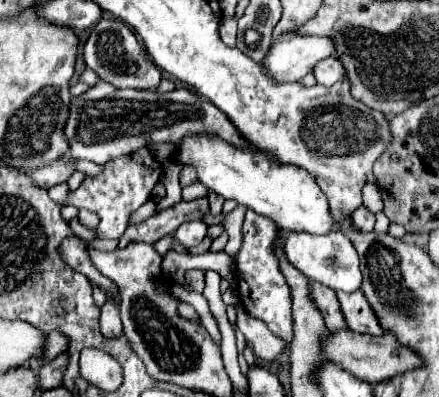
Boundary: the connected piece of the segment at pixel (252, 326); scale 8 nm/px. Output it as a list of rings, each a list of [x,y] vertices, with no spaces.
[[[238,307],[238,329],[242,331],[242,335],[246,337],[246,343],[252,345],[252,351],[258,359],[262,361],[276,361],[282,351],[286,349],[286,341],[282,341],[280,337],[276,337],[271,333],[266,323],[250,317],[244,307]]]

